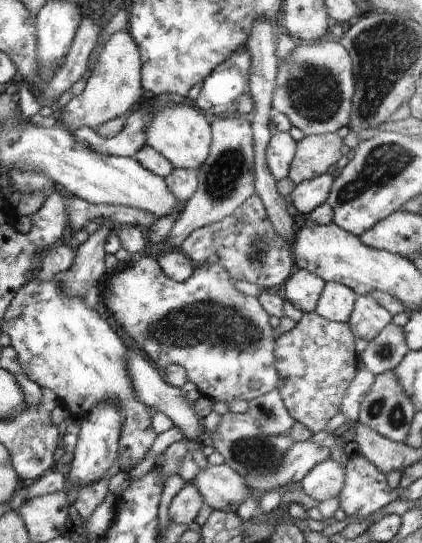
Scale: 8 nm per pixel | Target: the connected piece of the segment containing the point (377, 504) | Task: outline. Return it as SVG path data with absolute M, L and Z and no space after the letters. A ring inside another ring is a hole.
M359 454L347 463L346 477L343 490L338 494L340 506L346 516L356 516L357 518L365 518L379 508L393 502L393 500L401 498L401 490L399 488L393 490L389 487L385 473L382 473L372 462L369 462L363 455Z

